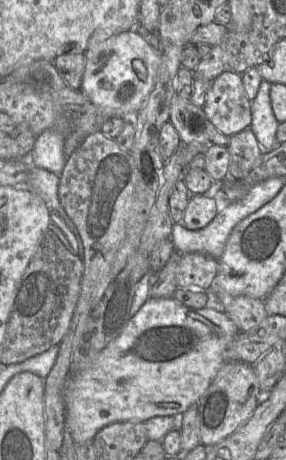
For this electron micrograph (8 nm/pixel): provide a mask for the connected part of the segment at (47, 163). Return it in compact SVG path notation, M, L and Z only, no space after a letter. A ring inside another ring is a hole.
M49 128L36 138L29 154L29 162L58 176L63 171L67 157L64 151L65 135L58 129Z

